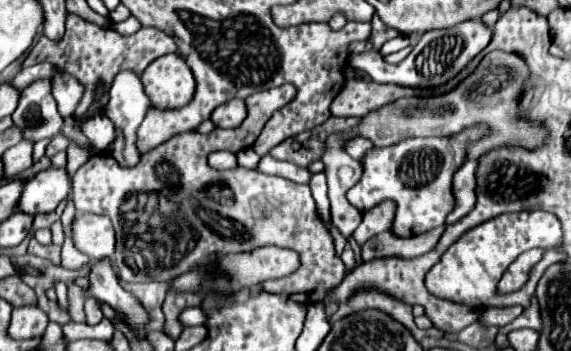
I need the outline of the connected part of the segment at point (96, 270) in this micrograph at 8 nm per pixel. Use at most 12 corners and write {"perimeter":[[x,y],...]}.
{"perimeter":[[111,259],[91,267],[87,293],[125,313],[135,329],[149,321],[119,285]]}

